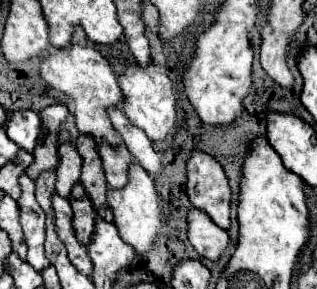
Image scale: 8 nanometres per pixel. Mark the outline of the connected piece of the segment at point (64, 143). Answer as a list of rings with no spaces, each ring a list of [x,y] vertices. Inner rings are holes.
[[[61,130],[59,134],[59,156],[61,162],[57,166],[57,194],[63,198],[69,198],[71,186],[75,186],[81,180],[81,154],[77,152],[75,142],[71,140],[67,130]]]

